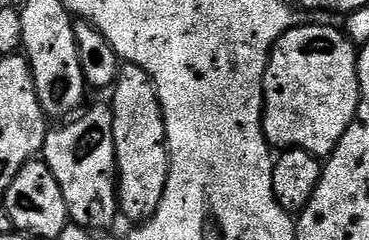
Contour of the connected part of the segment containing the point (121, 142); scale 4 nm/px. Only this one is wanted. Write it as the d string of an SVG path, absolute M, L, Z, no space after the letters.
M126 63L119 66L118 81L112 88L114 99L109 100L112 113L112 141L116 145L116 190L118 205L123 216L127 215L134 221L151 219L164 197L164 189L170 172L170 151L166 147L166 126L162 116L162 106L158 100L158 90L154 87L154 79L144 73L136 65Z

